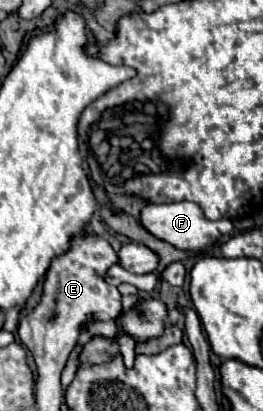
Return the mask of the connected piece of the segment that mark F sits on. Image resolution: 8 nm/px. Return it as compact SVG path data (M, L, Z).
M181 201L181 203L169 203L169 205L147 205L141 211L141 225L153 233L155 237L171 243L177 249L185 249L185 251L199 251L211 243L215 243L221 235L227 235L233 231L233 225L229 219L219 219L219 221L209 221L201 207L197 207L195 203L189 201Z

